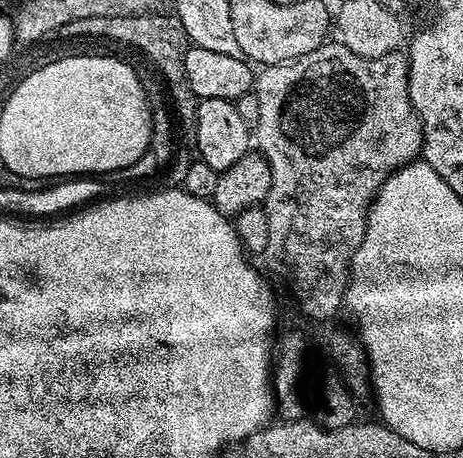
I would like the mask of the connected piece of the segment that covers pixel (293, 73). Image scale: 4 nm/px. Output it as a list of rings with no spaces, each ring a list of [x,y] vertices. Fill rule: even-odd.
[[[340,43],[333,44],[320,45],[314,51],[300,55],[300,59],[259,68],[253,88],[253,92],[258,94],[260,115],[252,126],[252,137],[256,142],[257,152],[267,161],[267,165],[271,169],[271,190],[268,191],[264,202],[266,265],[280,280],[290,284],[290,289],[294,292],[299,307],[314,321],[326,321],[329,317],[337,315],[338,308],[340,310],[343,308],[346,299],[346,283],[350,276],[350,260],[354,258],[364,239],[366,216],[370,214],[370,204],[374,202],[378,188],[389,179],[391,173],[402,169],[411,161],[419,160],[422,152],[422,120],[418,118],[418,112],[412,107],[412,99],[408,95],[410,63],[407,54],[395,51],[388,55],[380,55],[376,59],[368,59],[356,55],[356,51],[348,51],[348,47],[344,47]]]

